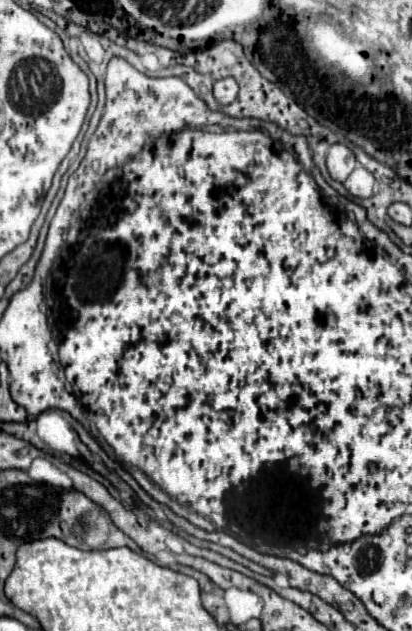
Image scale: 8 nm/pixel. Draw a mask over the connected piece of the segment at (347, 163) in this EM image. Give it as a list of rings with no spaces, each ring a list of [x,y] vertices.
[[[339,143],[331,145],[331,149],[327,153],[327,171],[329,171],[329,175],[335,181],[343,183],[351,175],[353,169],[355,169],[355,155],[351,153],[351,149],[345,147],[345,145],[339,145]]]

